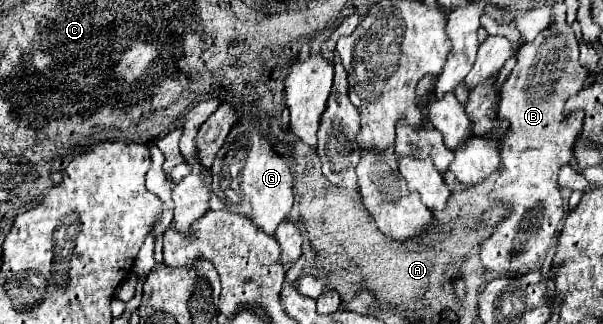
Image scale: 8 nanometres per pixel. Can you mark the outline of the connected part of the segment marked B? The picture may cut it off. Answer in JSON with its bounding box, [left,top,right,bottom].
[481,27,587,277]

